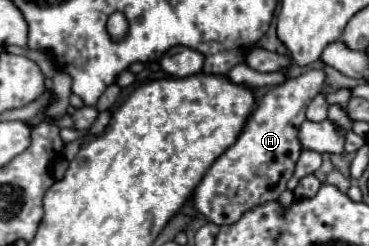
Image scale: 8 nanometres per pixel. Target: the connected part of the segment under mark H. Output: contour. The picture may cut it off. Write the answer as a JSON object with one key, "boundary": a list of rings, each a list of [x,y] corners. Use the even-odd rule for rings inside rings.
{"boundary":[[[309,69],[303,75],[271,87],[249,115],[237,141],[211,165],[193,199],[195,209],[215,225],[233,225],[247,209],[263,201],[279,199],[299,159],[301,145],[297,139],[299,125],[305,121],[305,109],[325,87],[325,71]]]}

